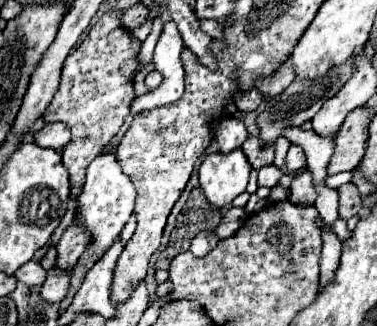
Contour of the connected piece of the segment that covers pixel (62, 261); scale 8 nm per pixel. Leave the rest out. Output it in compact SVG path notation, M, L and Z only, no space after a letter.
M69 224L57 242L59 258L55 264L61 268L73 268L79 256L85 252L87 244L89 232L85 232L85 228L77 228L77 224Z

